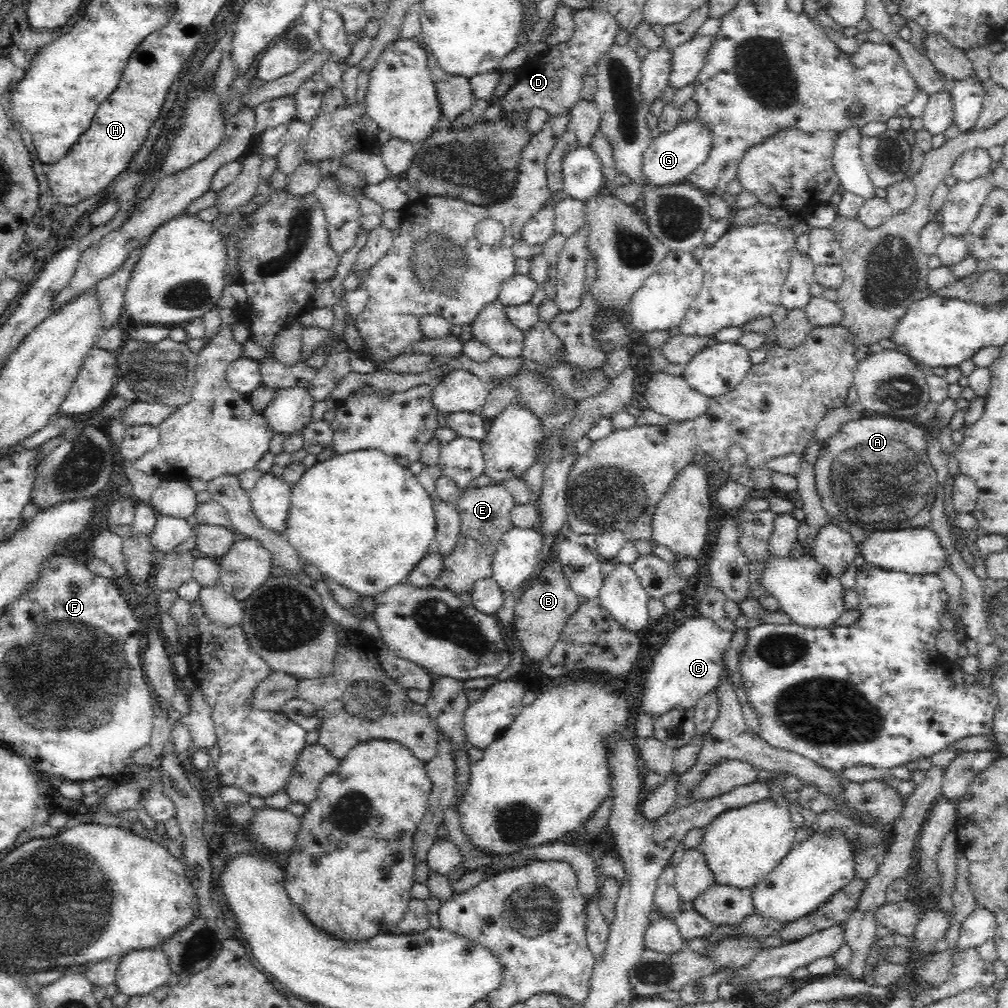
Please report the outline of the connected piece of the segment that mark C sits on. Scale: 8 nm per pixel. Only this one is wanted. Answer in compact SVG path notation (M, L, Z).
M688 618L658 649L645 680L641 709L655 718L672 709L686 710L696 706L698 700L720 685L724 677L724 657L734 640L734 634L712 618Z

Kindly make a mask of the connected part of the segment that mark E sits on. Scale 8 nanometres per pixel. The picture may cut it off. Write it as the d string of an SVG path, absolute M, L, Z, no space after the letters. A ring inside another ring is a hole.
M502 484L482 486L461 493L461 498L454 505L460 515L461 532L454 554L443 559L439 586L451 589L452 593L468 592L476 580L492 576L491 558L503 534L513 527L511 511L515 506L512 495Z

